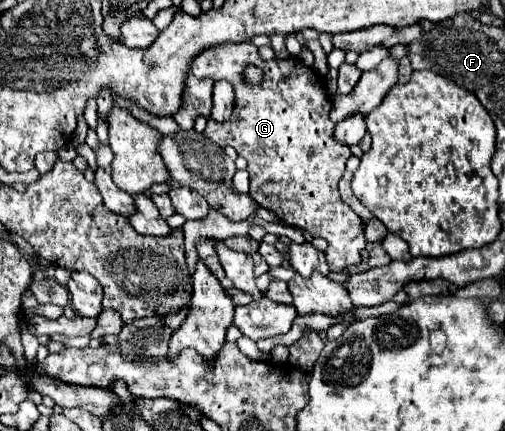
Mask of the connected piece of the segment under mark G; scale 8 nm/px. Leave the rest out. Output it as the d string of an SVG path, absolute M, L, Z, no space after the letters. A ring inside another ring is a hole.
M230 43L204 51L194 59L190 73L200 79L226 79L234 87L232 117L224 123L208 119L204 135L220 147L232 145L248 161L250 197L260 207L272 211L282 223L306 229L314 237L324 237L330 247L325 254L332 271L344 271L350 265L362 263L360 253L366 247L364 227L338 195L338 181L352 153L346 145L332 139L334 123L328 117L330 99L322 77L296 57L264 61L252 43ZM248 63L264 71L264 79L256 87L242 81L242 71Z

